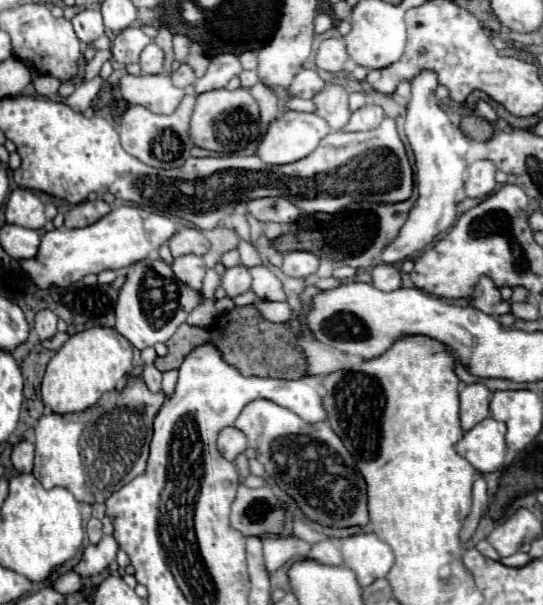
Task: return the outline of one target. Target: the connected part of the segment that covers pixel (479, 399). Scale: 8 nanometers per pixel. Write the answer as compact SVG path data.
M469 384L463 386L459 392L459 402L461 402L461 428L467 432L471 430L477 422L489 416L489 402L491 402L491 392L487 390L485 384Z

